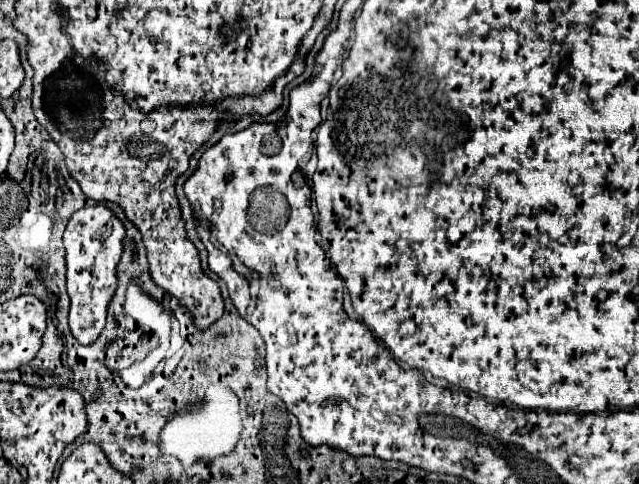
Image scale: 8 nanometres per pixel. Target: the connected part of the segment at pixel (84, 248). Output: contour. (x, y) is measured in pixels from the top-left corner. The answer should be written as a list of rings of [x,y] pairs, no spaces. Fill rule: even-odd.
[[[102,204],[80,208],[68,222],[64,230],[66,246],[66,268],[68,268],[68,296],[70,314],[68,324],[72,336],[80,344],[92,344],[106,322],[106,308],[116,290],[116,266],[122,254],[124,226],[122,222]]]

